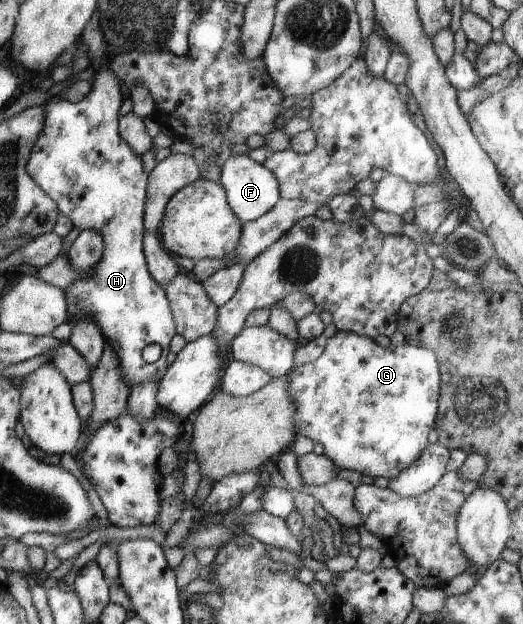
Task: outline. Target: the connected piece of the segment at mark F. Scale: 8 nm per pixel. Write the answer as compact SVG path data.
M233 154L231 158L227 158L223 162L219 182L225 188L226 200L231 211L242 224L255 221L269 213L281 198L276 175L263 164L254 162L249 155Z

